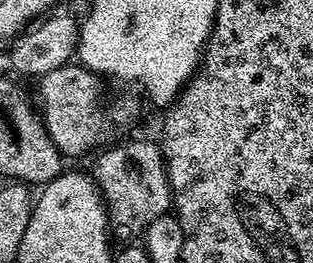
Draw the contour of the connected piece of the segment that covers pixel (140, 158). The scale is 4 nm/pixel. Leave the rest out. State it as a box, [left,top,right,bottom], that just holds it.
[93,138,173,244]

